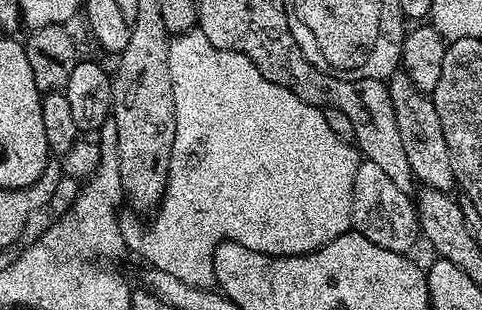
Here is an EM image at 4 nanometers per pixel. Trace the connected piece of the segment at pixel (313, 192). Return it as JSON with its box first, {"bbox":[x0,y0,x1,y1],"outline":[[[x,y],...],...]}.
{"bbox":[120,28,360,290],"outline":[[[197,28],[187,30],[177,40],[171,41],[168,72],[172,76],[172,96],[176,108],[176,140],[172,144],[166,195],[153,215],[154,223],[147,230],[141,230],[130,218],[123,217],[120,222],[123,243],[129,249],[131,246],[144,261],[148,262],[146,264],[176,276],[176,280],[184,280],[184,284],[192,284],[201,290],[209,290],[215,285],[214,253],[222,242],[244,244],[244,248],[272,254],[275,258],[290,258],[293,254],[310,254],[313,250],[319,250],[324,244],[336,240],[341,234],[351,229],[352,192],[360,154],[349,141],[338,138],[337,134],[328,128],[323,111],[319,107],[310,106],[304,100],[300,100],[293,90],[285,90],[275,82],[268,81],[254,67],[252,60],[248,60],[248,56],[238,54],[235,50],[216,48]]]}

